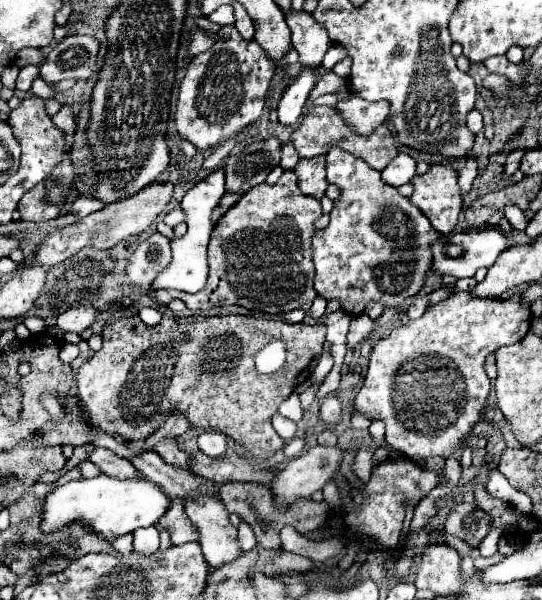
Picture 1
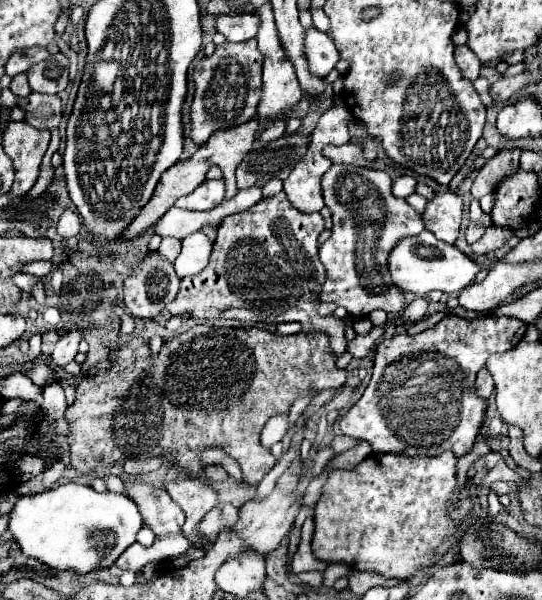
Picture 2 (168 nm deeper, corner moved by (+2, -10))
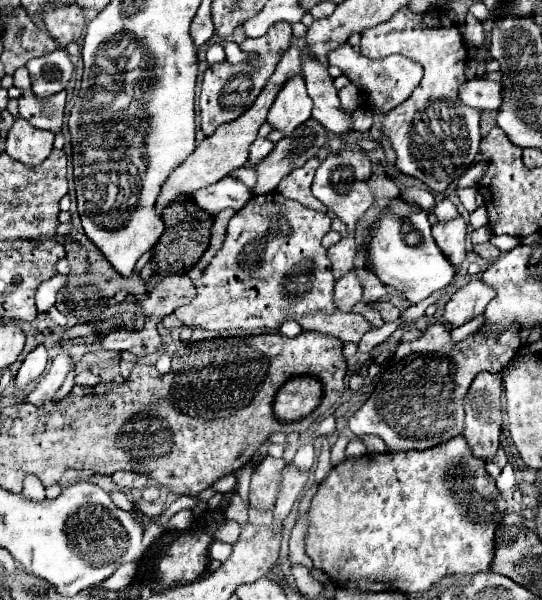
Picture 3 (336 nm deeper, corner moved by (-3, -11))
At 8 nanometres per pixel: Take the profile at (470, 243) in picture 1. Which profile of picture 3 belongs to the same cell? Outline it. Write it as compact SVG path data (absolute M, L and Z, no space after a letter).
M410 204L414 212L406 218L388 210L380 220L378 228L372 232L368 242L368 266L370 270L386 284L396 290L402 290L410 304L418 304L430 294L446 288L454 278L454 268L448 258L436 246L430 234L428 214L418 208L418 204Z

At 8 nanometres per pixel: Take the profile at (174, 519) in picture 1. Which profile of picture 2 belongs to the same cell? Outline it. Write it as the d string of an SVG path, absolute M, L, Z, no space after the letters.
M125 481L125 495L129 495L143 515L143 523L159 537L181 533L185 523L183 509L161 487L153 487L145 481Z

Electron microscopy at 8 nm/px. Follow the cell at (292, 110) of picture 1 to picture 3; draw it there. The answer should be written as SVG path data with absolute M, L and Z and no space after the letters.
M256 138L254 144L250 146L250 154L248 154L248 166L256 166L260 160L264 160L264 156L268 156L272 152L274 144L266 138Z

